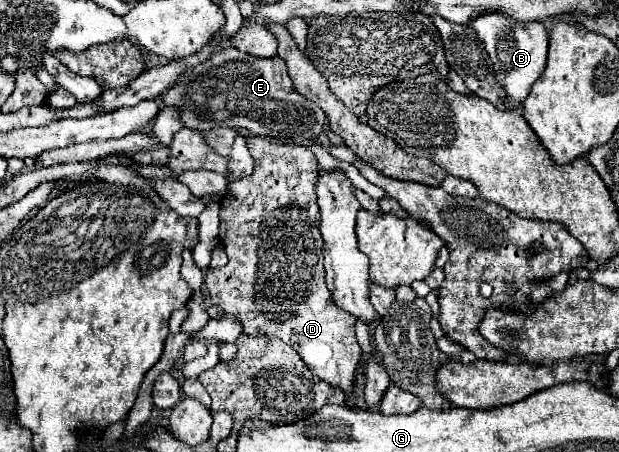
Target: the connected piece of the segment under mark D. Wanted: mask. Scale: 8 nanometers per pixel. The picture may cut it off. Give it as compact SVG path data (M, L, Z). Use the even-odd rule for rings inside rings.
M248 135L246 137L246 143L248 143L248 149L250 149L250 155L254 159L254 173L246 179L238 179L234 183L228 185L228 191L226 191L226 197L222 199L220 203L220 241L222 241L222 247L228 255L228 263L222 267L222 269L208 269L206 275L204 275L204 281L206 281L206 287L208 287L208 293L210 293L210 299L214 305L218 305L220 309L224 309L224 313L230 313L234 317L238 317L238 321L242 321L244 325L244 333L246 335L268 335L268 337L278 337L282 339L284 343L288 343L290 347L294 347L298 351L298 355L302 357L302 361L308 365L308 369L318 375L322 381L330 383L332 387L338 387L344 391L346 395L346 405L348 407L354 407L356 405L356 391L354 391L354 373L356 373L356 367L362 359L362 349L356 341L356 335L354 335L354 325L356 321L348 315L348 313L342 313L342 309L334 307L334 301L330 301L330 291L326 289L326 281L324 281L324 265L322 265L322 237L320 237L320 211L318 211L318 205L316 205L316 181L318 181L318 159L314 157L314 153L306 147L300 147L300 145L276 145L276 143L270 143L266 137L258 137L258 135Z

